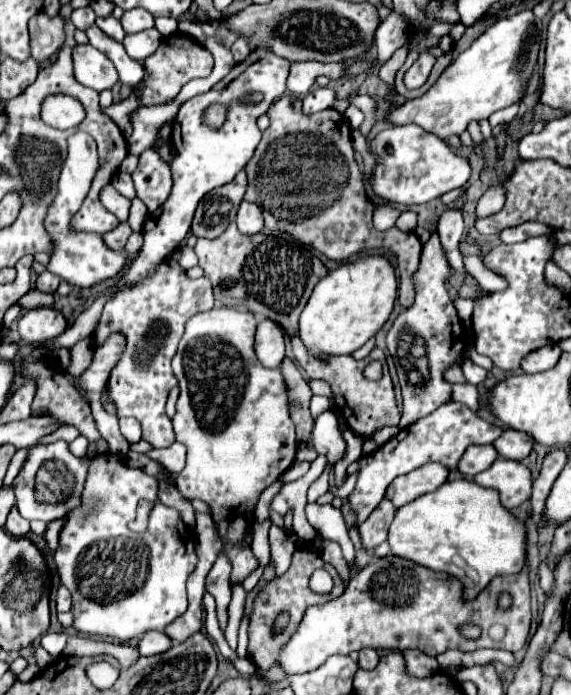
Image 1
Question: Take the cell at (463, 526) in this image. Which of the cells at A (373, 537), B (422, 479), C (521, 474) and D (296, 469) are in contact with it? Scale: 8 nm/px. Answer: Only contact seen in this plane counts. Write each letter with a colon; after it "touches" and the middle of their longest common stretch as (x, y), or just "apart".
A: touches (390, 523)
B: touches (423, 494)
C: touches (495, 491)
D: apart

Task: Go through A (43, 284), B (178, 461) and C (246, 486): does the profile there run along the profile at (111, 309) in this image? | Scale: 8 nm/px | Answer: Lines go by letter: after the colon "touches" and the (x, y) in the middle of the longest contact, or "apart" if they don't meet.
A: apart
B: touches (164, 447)
C: touches (180, 340)

